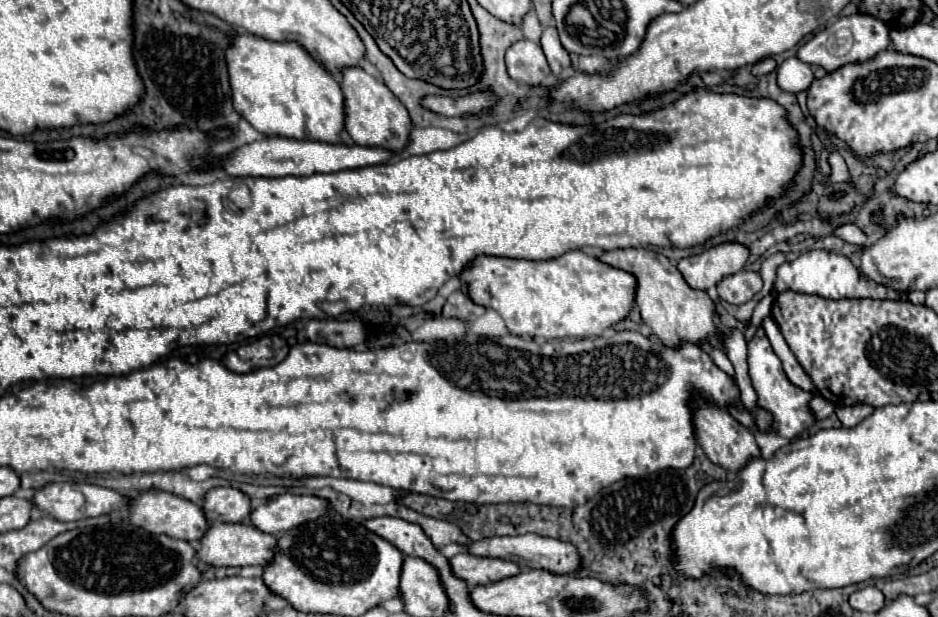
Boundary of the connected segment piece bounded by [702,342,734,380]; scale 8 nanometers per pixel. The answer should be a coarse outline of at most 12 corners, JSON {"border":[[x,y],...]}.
{"border":[[702,342],[702,348],[710,354],[720,370],[734,380],[734,368],[726,352],[710,342]]}

